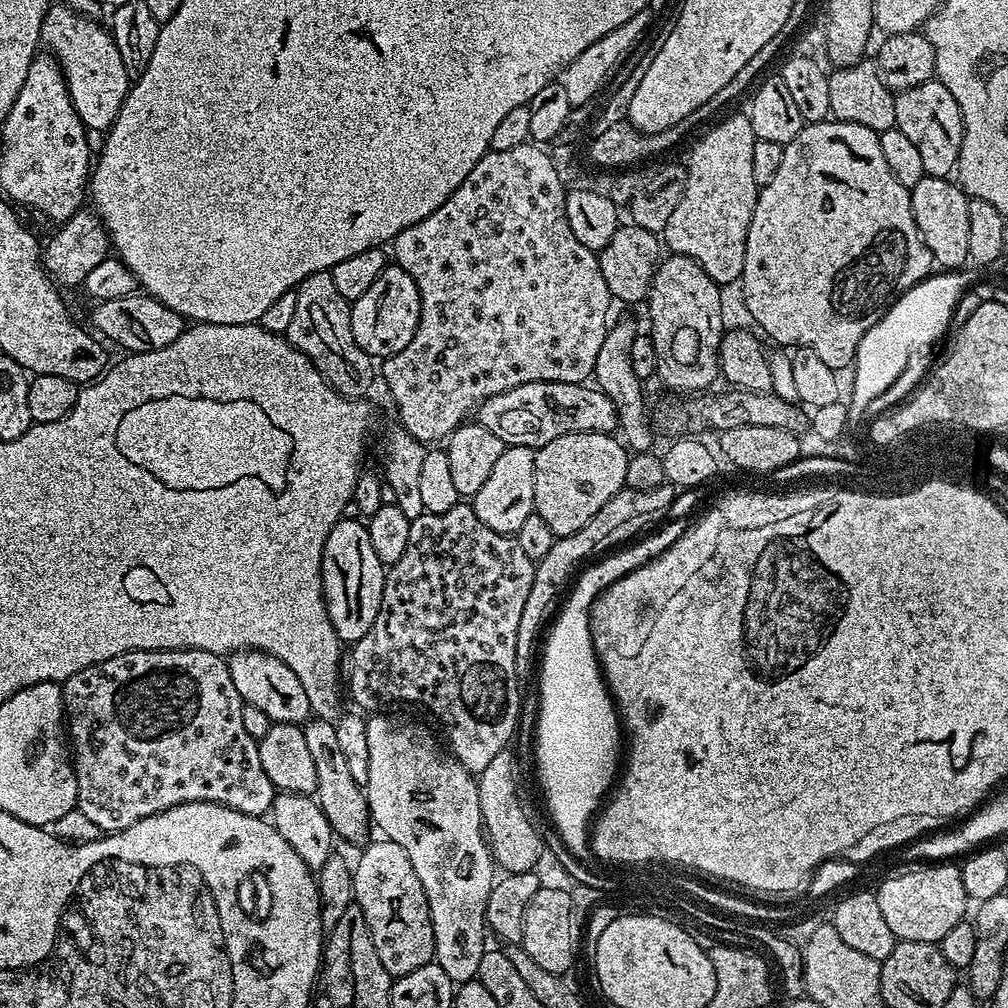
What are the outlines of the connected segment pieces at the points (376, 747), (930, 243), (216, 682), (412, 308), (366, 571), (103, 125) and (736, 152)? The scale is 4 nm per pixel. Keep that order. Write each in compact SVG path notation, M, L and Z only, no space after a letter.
M372 714L367 717L368 725L366 726L366 739L370 741L370 778L366 785L366 795L368 799L368 812L371 816L371 823L381 828L383 835L387 839L398 842L398 846L402 846L402 850L406 850L407 856L410 858L410 866L414 866L414 874L418 874L418 882L422 882L422 890L426 890L426 898L428 899L428 909L430 910L430 918L432 919L432 929L434 930L434 957L435 963L442 966L442 970L446 970L446 974L457 985L462 985L467 980L476 979L478 974L478 962L482 962L482 954L486 950L484 944L484 932L486 936L486 921L484 919L484 911L486 910L486 902L492 893L494 883L494 861L491 851L486 843L484 834L484 826L480 819L480 807L478 806L478 786L476 785L477 777L471 772L467 772L457 761L455 756L449 754L442 747L441 741L431 736L422 725L416 720L395 720L392 716L384 716L388 714Z
M924 176L918 186L911 188L914 222L926 242L933 261L944 270L960 270L969 263L970 234L969 195L959 183L943 176Z
M174 648L159 652L127 652L110 658L106 662L86 666L86 670L78 670L78 674L63 681L62 687L64 689L66 740L70 745L72 769L78 782L76 808L82 814L86 814L86 818L90 818L90 822L94 822L94 826L98 826L101 833L121 832L134 826L134 822L142 818L190 802L224 804L227 808L233 808L242 814L251 816L264 816L271 813L272 803L278 789L270 782L270 778L266 778L266 770L262 770L262 758L258 758L258 740L246 732L245 723L242 722L242 708L245 703L238 694L238 690L234 690L227 659L221 653L197 648Z
M392 262L378 274L374 286L362 294L362 298L351 301L354 342L367 356L387 358L398 354L414 338L420 321L420 295L416 280L406 274L400 265Z
M341 518L334 530L330 530L330 538L326 538L320 567L324 605L328 607L328 617L341 642L361 640L366 630L374 626L374 618L378 618L382 606L385 575L386 566L378 554L374 554L367 523L356 518Z
M62 2L53 3L42 22L40 39L47 51L56 57L64 69L64 77L70 90L70 98L85 128L93 133L107 133L118 118L120 107L130 87L126 66L122 66L122 54L114 42L111 31L91 16L83 16L70 10Z
M747 115L728 116L721 124L714 125L693 146L692 153L688 156L682 202L678 202L674 215L670 218L670 222L666 222L662 233L663 243L669 253L688 256L691 260L698 261L702 270L710 274L713 282L721 286L727 286L730 282L740 280L744 274L746 238L758 195L758 186L754 182L754 170L752 169L755 141L756 135Z

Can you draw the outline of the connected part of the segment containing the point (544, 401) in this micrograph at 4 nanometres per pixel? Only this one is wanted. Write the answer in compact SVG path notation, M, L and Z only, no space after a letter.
M526 382L522 386L514 386L502 394L494 394L490 398L481 400L474 412L475 423L486 426L490 434L502 438L505 446L526 446L538 450L554 438L566 434L582 434L583 432L606 432L609 434L617 431L620 419L616 413L614 402L605 392L587 383L571 384L570 382Z

